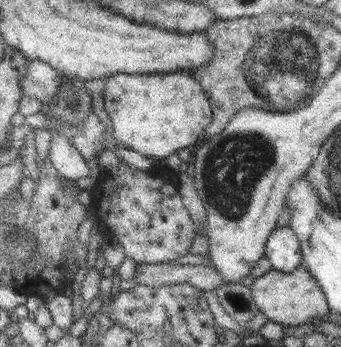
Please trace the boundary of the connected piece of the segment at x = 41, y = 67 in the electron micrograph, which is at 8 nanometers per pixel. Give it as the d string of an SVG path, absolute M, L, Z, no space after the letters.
M27 59L25 74L19 79L22 97L49 102L57 94L61 82L59 71L42 60Z

